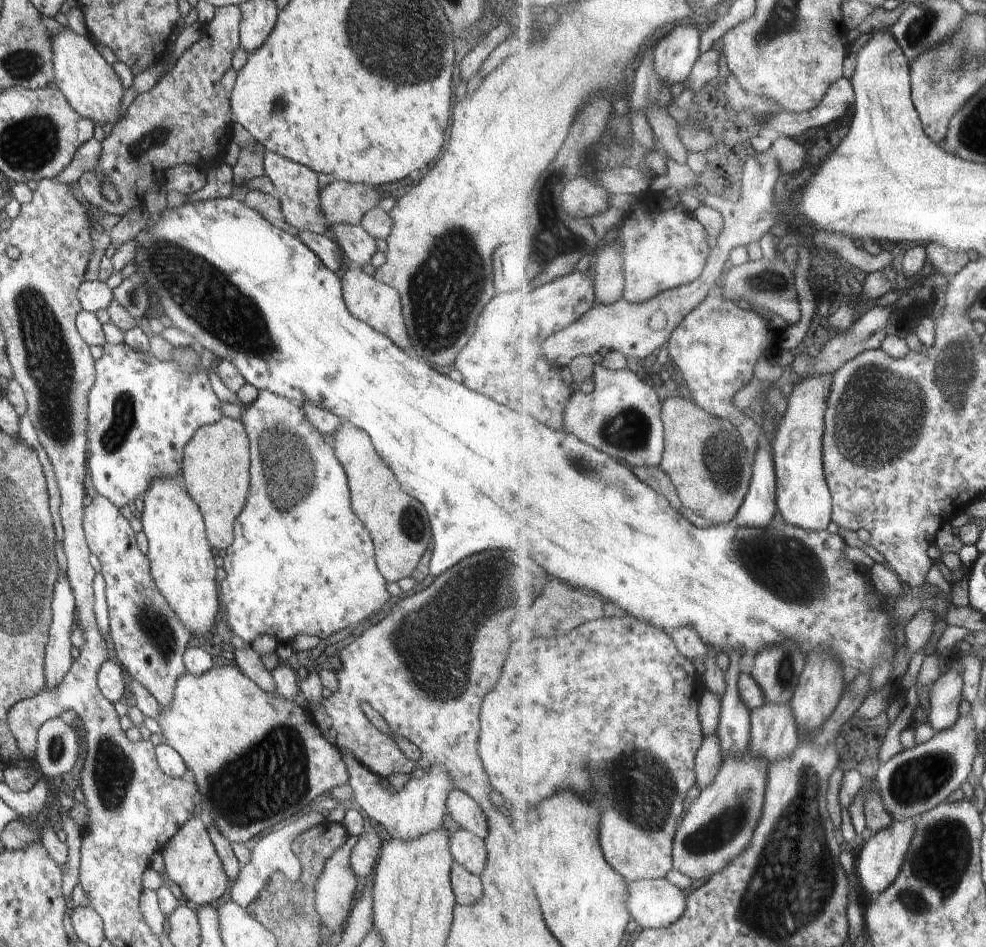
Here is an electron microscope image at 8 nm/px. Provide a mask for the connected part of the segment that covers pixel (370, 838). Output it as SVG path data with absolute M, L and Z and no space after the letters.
M376 832L359 835L358 842L350 852L350 868L356 876L366 878L375 870L383 841L384 835Z

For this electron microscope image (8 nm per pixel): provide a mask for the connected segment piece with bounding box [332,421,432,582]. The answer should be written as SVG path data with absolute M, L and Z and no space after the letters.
M343 421L332 436L334 456L342 464L348 478L352 510L370 531L374 542L377 569L386 582L397 582L406 576L410 577L432 542L432 530L424 505L404 492L392 470L376 454L366 432Z

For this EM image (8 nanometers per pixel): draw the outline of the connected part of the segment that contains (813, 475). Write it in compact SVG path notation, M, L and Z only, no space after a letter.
M835 374L804 377L790 396L784 418L774 424L778 432L772 445L779 480L779 512L790 524L806 530L828 530L833 521L834 500L825 471L824 445L834 381Z

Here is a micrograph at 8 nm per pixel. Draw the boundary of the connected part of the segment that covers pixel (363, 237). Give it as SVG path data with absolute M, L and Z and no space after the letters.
M335 224L329 230L329 235L336 241L342 254L348 258L353 267L360 268L372 262L372 256L378 251L377 238L372 238L362 226Z

